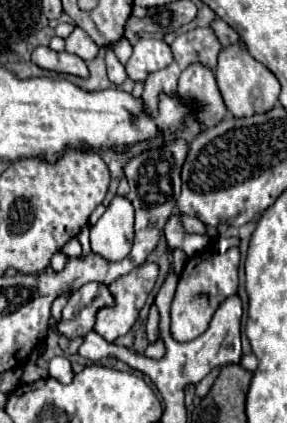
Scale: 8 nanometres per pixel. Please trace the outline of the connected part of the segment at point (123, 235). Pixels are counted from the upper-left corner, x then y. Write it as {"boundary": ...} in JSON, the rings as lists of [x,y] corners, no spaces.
{"boundary":[[[115,197],[103,217],[91,227],[91,249],[105,261],[115,263],[129,255],[133,243],[135,211],[125,197]]]}

